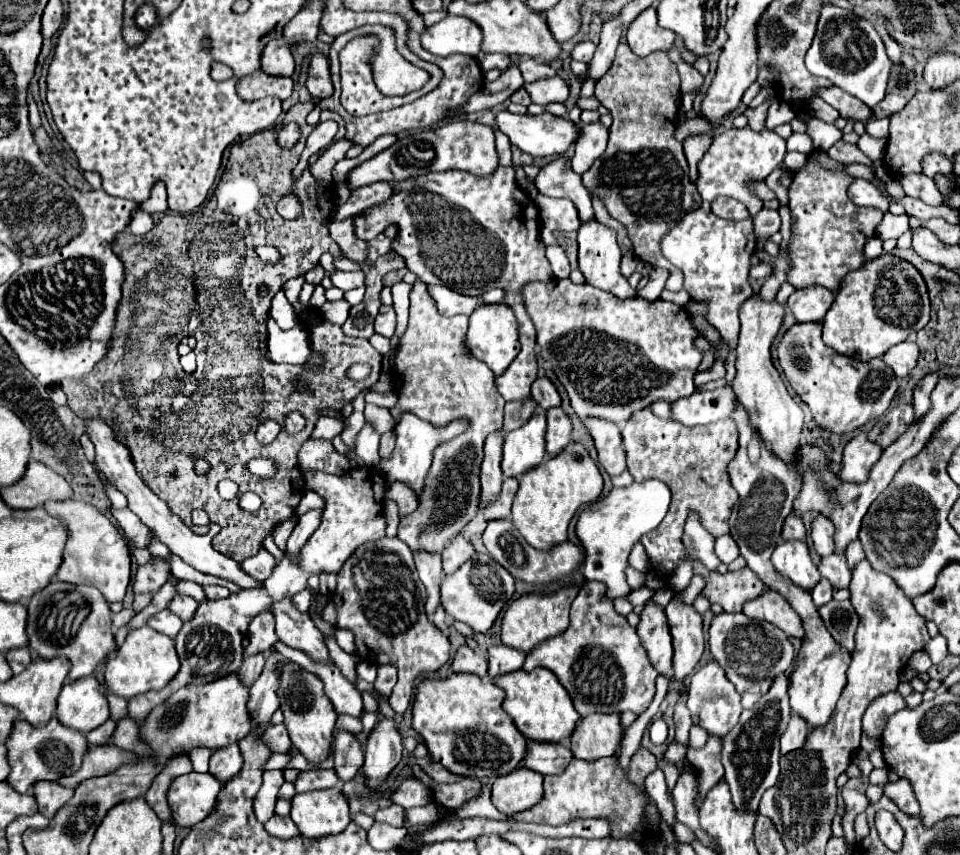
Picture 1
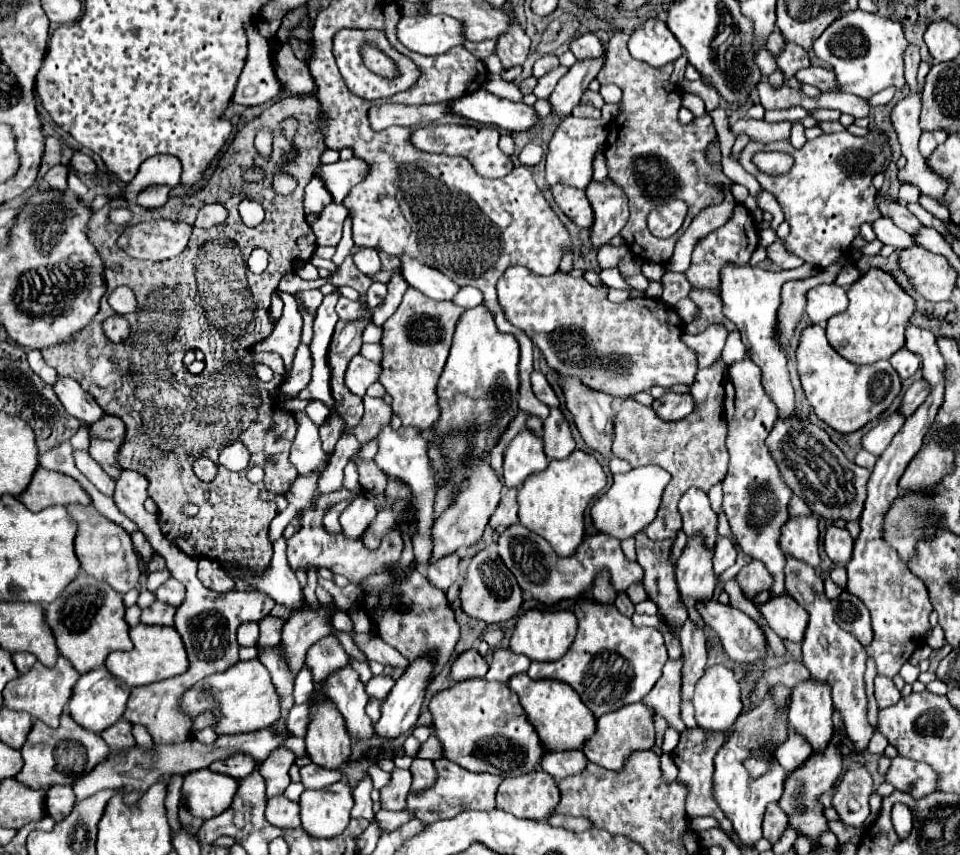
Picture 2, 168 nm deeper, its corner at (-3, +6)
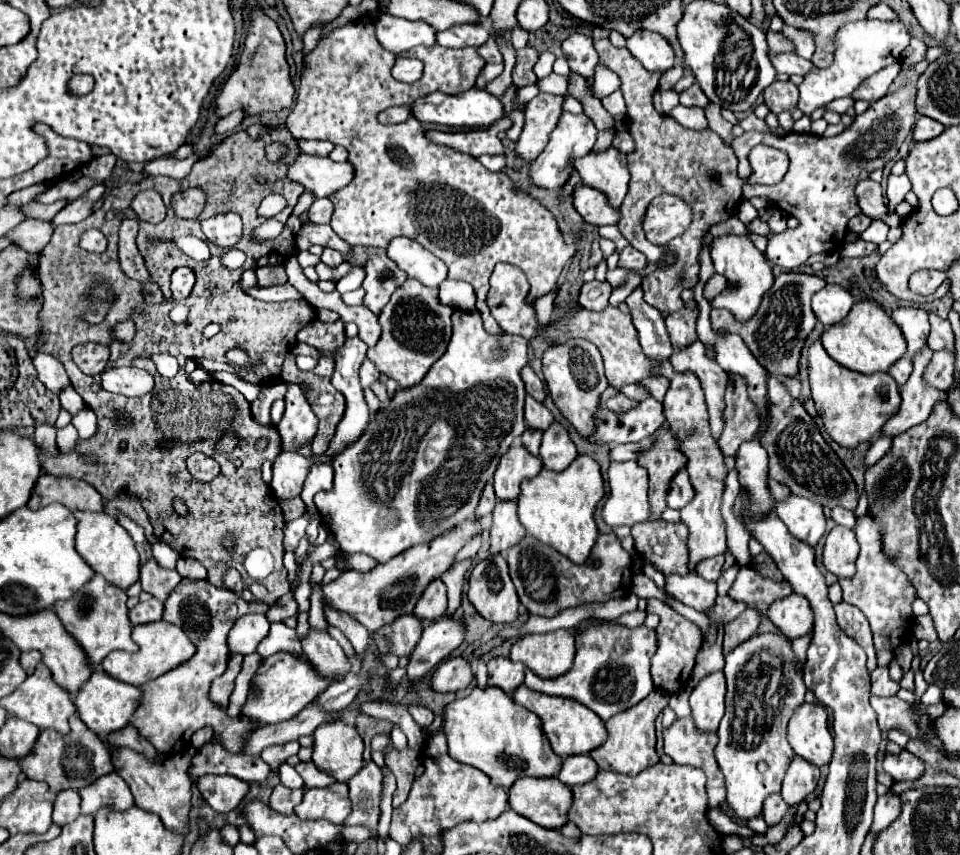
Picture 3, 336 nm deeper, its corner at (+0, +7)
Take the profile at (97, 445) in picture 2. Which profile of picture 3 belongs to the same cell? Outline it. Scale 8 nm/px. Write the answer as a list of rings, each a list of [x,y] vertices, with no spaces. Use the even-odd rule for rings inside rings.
[[[84,408],[82,412],[78,412],[72,418],[74,428],[80,434],[80,440],[90,440],[96,432],[98,432],[98,422],[96,422],[96,414],[90,408]]]

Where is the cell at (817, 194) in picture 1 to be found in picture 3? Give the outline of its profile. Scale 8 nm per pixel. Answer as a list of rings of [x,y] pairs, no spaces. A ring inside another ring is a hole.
[[[904,86],[894,94],[888,94],[876,100],[864,114],[856,116],[854,124],[840,132],[838,136],[814,136],[814,134],[786,134],[786,136],[768,136],[762,132],[744,132],[734,138],[732,150],[738,158],[738,176],[746,180],[750,176],[748,152],[756,144],[766,144],[772,148],[780,148],[790,156],[790,168],[786,176],[774,186],[762,184],[744,184],[744,198],[766,196],[776,208],[784,214],[798,218],[798,228],[784,230],[774,234],[768,242],[766,256],[770,262],[782,266],[784,270],[794,270],[802,266],[812,254],[820,252],[838,252],[844,244],[848,220],[858,216],[862,210],[856,200],[856,184],[870,176],[872,170],[884,168],[896,154],[910,128],[914,126],[914,86]]]

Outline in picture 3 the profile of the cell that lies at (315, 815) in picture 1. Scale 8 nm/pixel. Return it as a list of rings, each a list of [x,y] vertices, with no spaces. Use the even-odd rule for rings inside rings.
[[[334,782],[326,788],[308,788],[302,802],[296,806],[296,814],[302,820],[328,820],[332,824],[342,824],[350,814],[348,786],[344,782]]]

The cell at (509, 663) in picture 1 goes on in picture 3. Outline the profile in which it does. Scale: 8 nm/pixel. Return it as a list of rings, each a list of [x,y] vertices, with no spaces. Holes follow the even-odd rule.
[[[496,656],[486,666],[488,666],[488,686],[498,686],[506,694],[512,694],[514,688],[524,682],[526,666],[520,662],[512,662],[506,656]]]

